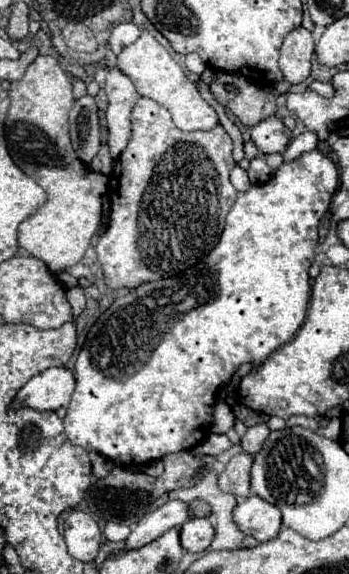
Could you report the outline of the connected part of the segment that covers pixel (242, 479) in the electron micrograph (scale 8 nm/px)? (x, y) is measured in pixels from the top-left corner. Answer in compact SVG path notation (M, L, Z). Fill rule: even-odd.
M239 453L229 459L223 473L219 475L219 489L225 493L233 493L237 497L249 495L249 471L253 457L249 453Z

